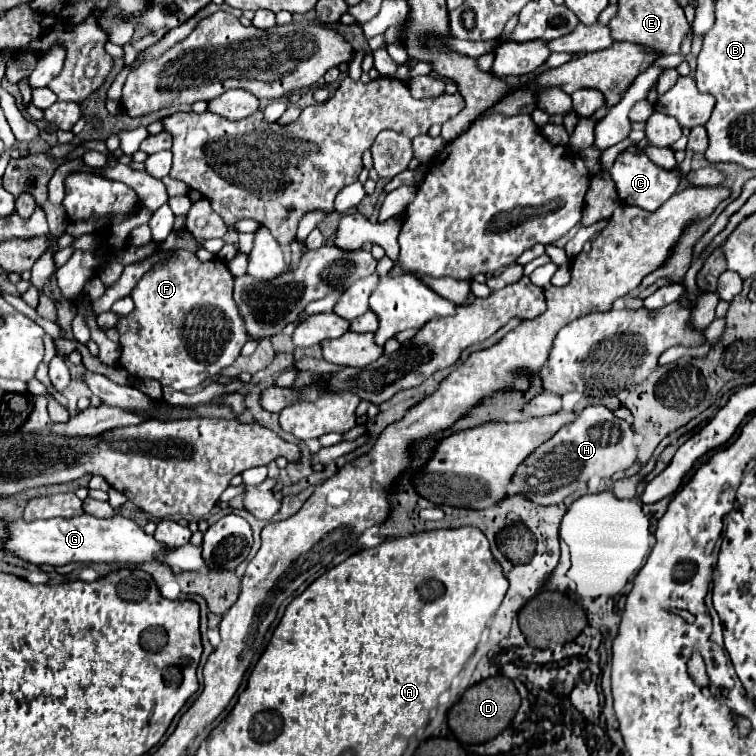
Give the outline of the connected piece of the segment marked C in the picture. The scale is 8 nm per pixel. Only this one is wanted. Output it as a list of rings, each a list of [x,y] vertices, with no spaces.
[[[622,152],[622,154],[616,156],[614,166],[610,168],[610,178],[614,180],[618,198],[624,204],[632,204],[632,206],[638,206],[642,210],[654,212],[668,198],[672,198],[676,194],[676,188],[678,188],[678,184],[682,180],[682,170],[680,170],[680,166],[674,166],[672,170],[666,170],[666,168],[654,164],[644,152],[638,152],[638,154]]]

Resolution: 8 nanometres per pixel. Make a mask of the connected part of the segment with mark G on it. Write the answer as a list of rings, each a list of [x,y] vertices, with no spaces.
[[[118,512],[112,518],[96,518],[90,514],[74,516],[74,518],[50,518],[50,520],[14,520],[6,524],[8,536],[2,542],[2,550],[12,556],[42,566],[62,566],[68,562],[84,562],[84,564],[128,564],[128,562],[150,562],[156,560],[156,554],[162,554],[168,546],[148,536],[134,520],[120,516]]]

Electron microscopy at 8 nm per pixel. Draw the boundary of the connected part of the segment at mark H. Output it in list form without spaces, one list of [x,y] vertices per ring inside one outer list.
[[[586,406],[576,416],[574,422],[570,422],[568,426],[562,426],[562,430],[554,434],[554,438],[546,440],[542,446],[538,446],[538,450],[534,450],[534,454],[530,454],[530,458],[526,458],[526,462],[522,462],[522,466],[514,472],[512,490],[518,488],[518,492],[526,496],[528,500],[532,500],[534,504],[546,504],[546,506],[560,504],[566,496],[570,496],[578,488],[584,488],[592,476],[612,478],[616,472],[628,470],[636,462],[636,446],[632,444],[632,438],[634,438],[632,426],[616,418],[612,410],[608,410],[606,406]]]

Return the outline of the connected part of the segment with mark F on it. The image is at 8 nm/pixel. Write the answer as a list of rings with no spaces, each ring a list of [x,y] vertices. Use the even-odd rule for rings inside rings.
[[[172,248],[168,254],[170,258],[166,258],[166,262],[152,266],[148,274],[142,276],[134,286],[130,294],[134,300],[134,310],[116,326],[122,348],[120,366],[126,368],[132,378],[152,378],[162,386],[188,392],[198,388],[206,378],[218,376],[222,368],[230,366],[240,356],[248,334],[244,330],[244,320],[238,312],[238,306],[232,298],[234,276],[230,274],[228,266],[218,258],[200,262],[194,252],[184,248]]]

